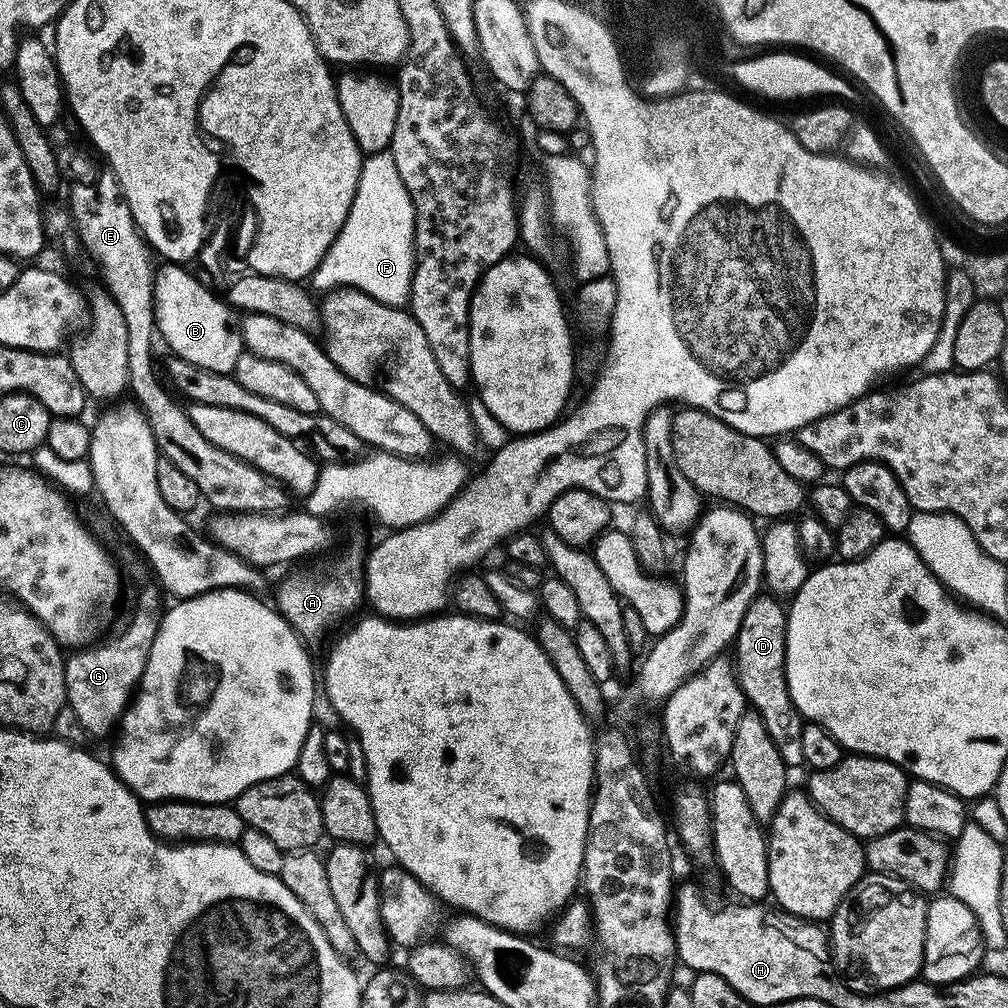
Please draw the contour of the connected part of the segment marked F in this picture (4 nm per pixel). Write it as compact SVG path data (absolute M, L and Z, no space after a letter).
M391 151L365 155L350 214L346 214L342 230L312 273L311 287L323 290L357 288L383 304L407 305L412 285L415 229L414 206L410 194L406 194L406 186L402 186Z

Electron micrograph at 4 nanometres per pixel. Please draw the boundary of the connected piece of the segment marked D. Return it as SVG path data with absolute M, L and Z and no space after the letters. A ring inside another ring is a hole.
M758 594L746 606L746 614L742 618L742 626L734 641L736 656L734 667L736 681L742 690L745 701L751 711L762 718L770 738L778 746L785 764L789 769L796 770L804 764L802 758L802 730L806 723L800 711L788 693L786 678L786 634L788 633L788 613L785 605L771 594ZM781 604L781 605L780 605Z

